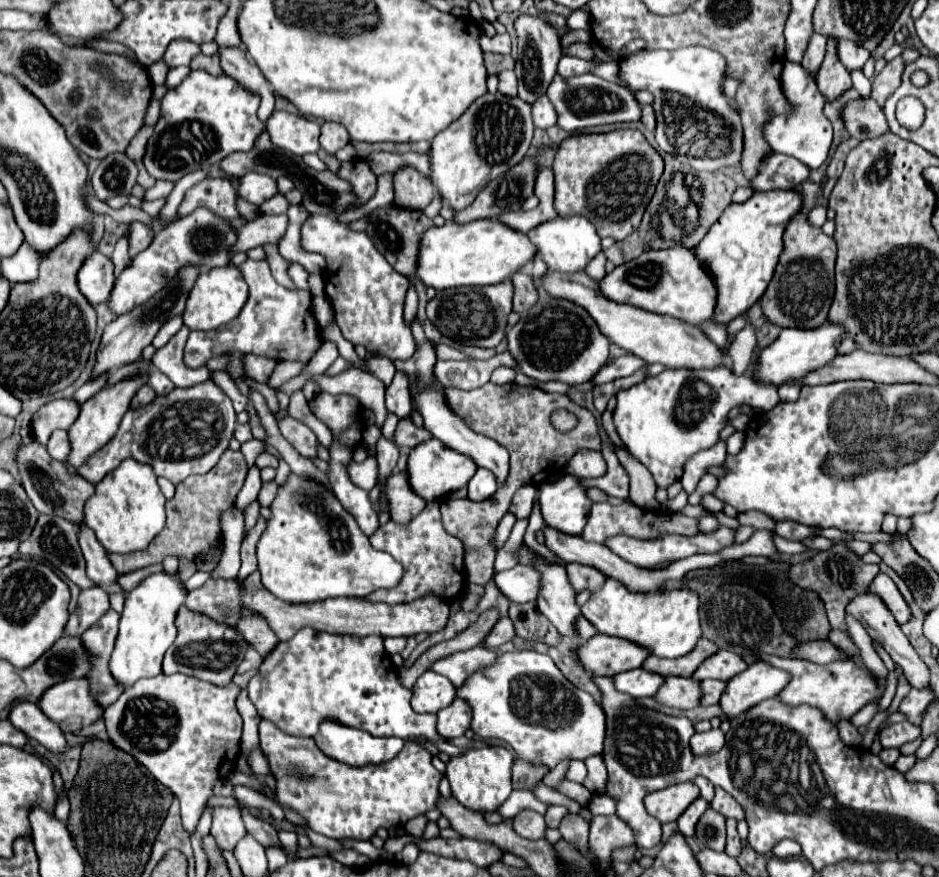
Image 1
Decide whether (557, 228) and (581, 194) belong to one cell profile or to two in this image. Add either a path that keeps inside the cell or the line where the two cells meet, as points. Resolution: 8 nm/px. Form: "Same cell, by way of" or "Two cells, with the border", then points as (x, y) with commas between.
Two cells, with the border (557, 216), (571, 217), (572, 215), (583, 215), (584, 217), (587, 217), (587, 220), (590, 221), (592, 225), (594, 225), (597, 234), (601, 238)

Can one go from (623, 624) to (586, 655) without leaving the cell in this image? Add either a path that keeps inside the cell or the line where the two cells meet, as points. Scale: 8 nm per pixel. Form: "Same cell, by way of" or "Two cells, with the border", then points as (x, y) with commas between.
Two cells, with the border (598, 633), (612, 637), (619, 637), (623, 640), (628, 640), (632, 643), (642, 645), (643, 648), (650, 649), (651, 654)

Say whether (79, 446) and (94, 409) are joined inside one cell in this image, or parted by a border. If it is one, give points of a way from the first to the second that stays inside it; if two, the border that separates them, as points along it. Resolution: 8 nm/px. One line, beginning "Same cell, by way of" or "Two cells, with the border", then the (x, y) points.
Same cell, by way of (83, 424)

